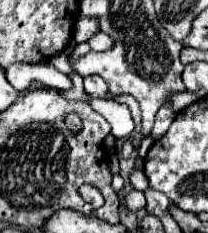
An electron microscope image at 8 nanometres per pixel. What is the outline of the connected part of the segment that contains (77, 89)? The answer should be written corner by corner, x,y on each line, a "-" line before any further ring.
72,73
70,78
72,80
73,86
69,90
61,90
64,97
68,100
86,101
86,94
83,87
83,78
75,73

